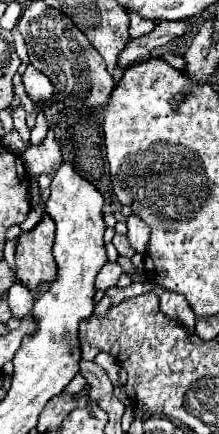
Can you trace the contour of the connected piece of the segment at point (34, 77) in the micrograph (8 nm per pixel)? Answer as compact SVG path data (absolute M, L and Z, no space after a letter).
M27 66L25 74L23 74L23 84L25 84L25 92L29 94L31 100L49 100L55 94L51 80L43 72L37 72L37 68L33 68L33 66Z

